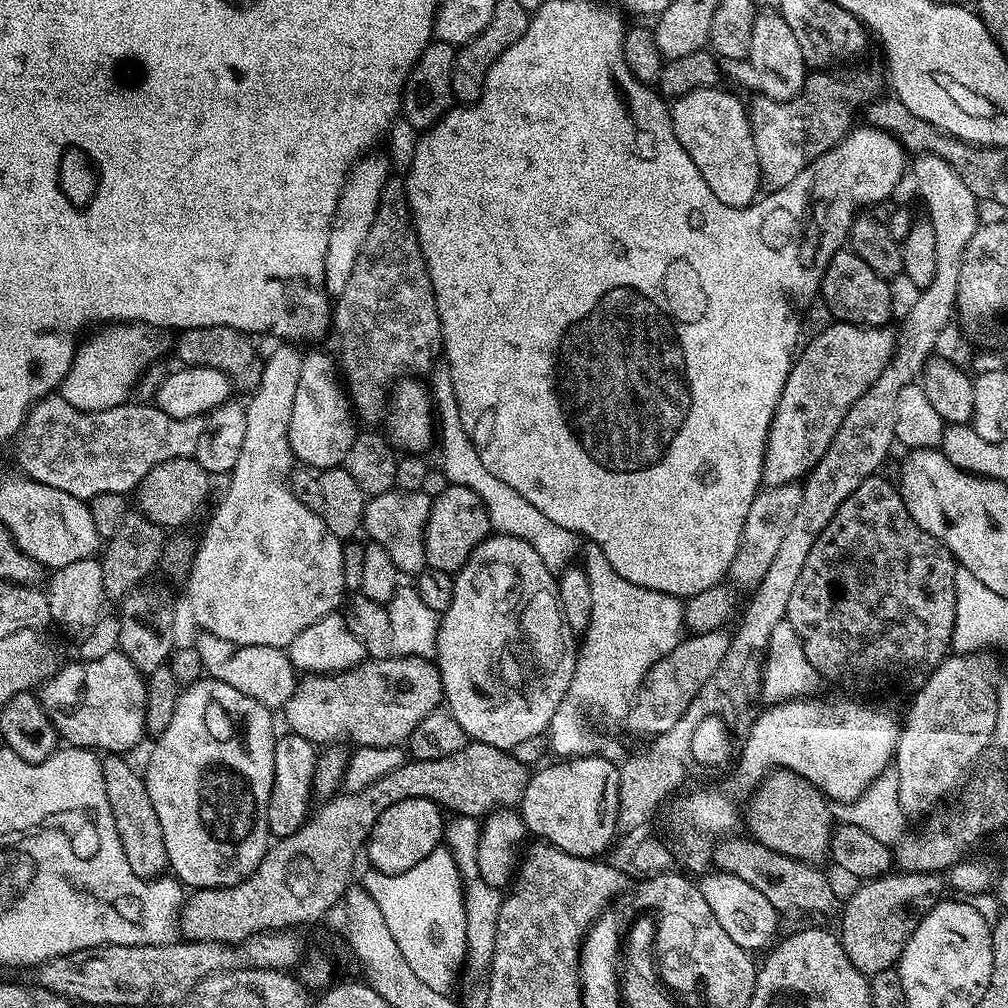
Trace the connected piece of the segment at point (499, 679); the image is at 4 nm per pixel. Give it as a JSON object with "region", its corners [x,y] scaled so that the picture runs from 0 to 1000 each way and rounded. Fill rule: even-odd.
{"region":[[[495,530],[485,531],[484,535],[478,537],[466,550],[466,554],[456,563],[456,566],[451,568],[448,576],[446,601],[436,612],[431,658],[437,664],[440,682],[439,697],[442,699],[442,705],[454,716],[454,720],[458,720],[458,724],[462,724],[465,735],[508,744],[522,732],[543,727],[554,700],[559,696],[561,688],[563,688],[565,673],[569,673],[572,646],[572,632],[567,623],[563,620],[562,613],[559,612],[559,607],[556,604],[555,581],[549,564],[544,563],[542,558],[538,558],[538,554],[534,554],[530,544],[524,538],[518,538],[518,534]]]}

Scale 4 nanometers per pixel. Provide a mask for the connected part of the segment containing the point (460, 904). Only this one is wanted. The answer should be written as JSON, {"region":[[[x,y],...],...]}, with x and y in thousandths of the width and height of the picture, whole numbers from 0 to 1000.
{"region":[[[438,839],[399,867],[388,869],[372,863],[366,866],[359,881],[374,896],[404,957],[428,981],[447,985],[463,946],[460,876],[450,849]]]}

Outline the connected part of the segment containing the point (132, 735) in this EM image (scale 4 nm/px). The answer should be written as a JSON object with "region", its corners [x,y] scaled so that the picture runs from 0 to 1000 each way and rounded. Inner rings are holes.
{"region":[[[118,645],[105,649],[105,653],[76,654],[74,658],[64,658],[38,684],[40,699],[56,721],[57,731],[73,742],[98,744],[103,748],[127,748],[145,730],[144,668],[136,665],[133,657]]]}

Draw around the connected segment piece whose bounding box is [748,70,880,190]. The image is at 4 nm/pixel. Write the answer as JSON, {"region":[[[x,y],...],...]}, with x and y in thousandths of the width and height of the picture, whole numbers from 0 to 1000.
{"region":[[[810,69],[799,78],[792,94],[783,99],[765,99],[753,93],[747,94],[742,107],[742,119],[746,122],[748,149],[752,149],[752,165],[757,186],[762,188],[775,187],[788,177],[804,161],[828,145],[841,134],[846,126],[845,107],[860,104],[870,94],[873,79],[865,71],[833,71]]]}

